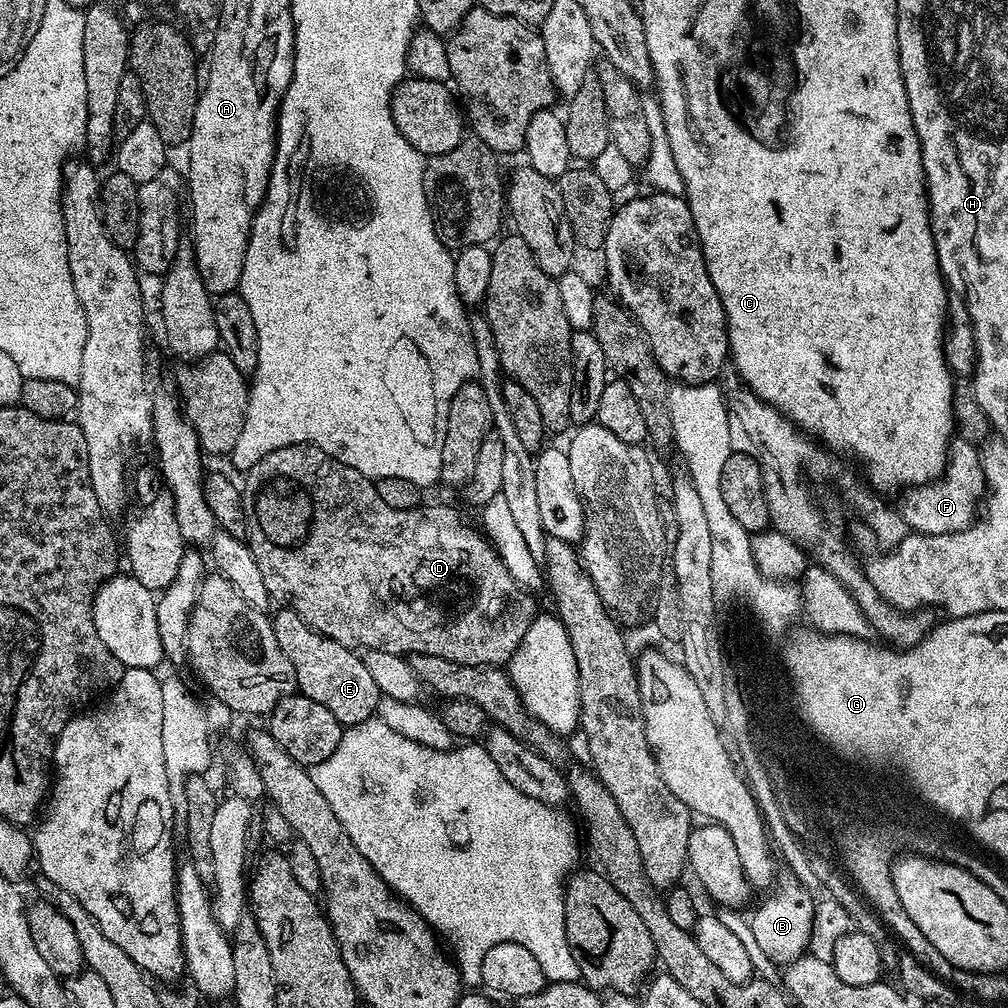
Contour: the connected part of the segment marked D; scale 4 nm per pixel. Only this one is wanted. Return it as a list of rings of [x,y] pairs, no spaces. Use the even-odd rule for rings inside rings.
[[[292,444],[289,448],[279,448],[262,458],[253,466],[242,480],[244,497],[244,517],[246,530],[243,539],[252,551],[254,562],[258,562],[258,570],[262,570],[262,582],[266,582],[266,590],[273,601],[284,600],[287,607],[294,609],[316,632],[330,637],[334,642],[345,644],[356,650],[377,648],[395,656],[407,657],[409,654],[434,654],[438,658],[446,658],[450,662],[458,662],[462,666],[504,666],[511,660],[514,650],[522,642],[530,623],[524,617],[528,604],[524,600],[508,600],[516,592],[517,581],[509,576],[504,561],[491,547],[484,545],[484,540],[468,524],[460,521],[460,516],[452,508],[444,504],[428,504],[410,510],[394,510],[378,498],[375,483],[363,476],[358,470],[338,462],[322,449],[312,444]],[[472,608],[481,608],[488,616],[472,616]]]

